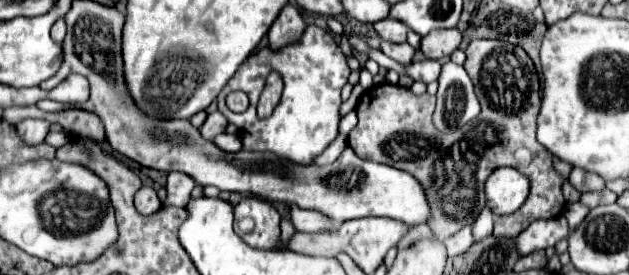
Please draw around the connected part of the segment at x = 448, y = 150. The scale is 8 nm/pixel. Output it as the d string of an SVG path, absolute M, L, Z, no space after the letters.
M473 40L467 46L467 74L475 86L475 92L481 104L481 114L475 120L467 122L461 130L445 134L435 128L433 112L436 107L436 96L427 94L427 92L417 96L409 88L383 82L361 94L357 108L355 108L359 122L349 132L349 146L357 152L359 158L383 162L387 166L405 170L423 184L429 204L431 204L431 224L429 226L439 240L445 240L451 234L459 232L463 226L471 224L471 218L475 218L475 206L486 206L484 184L495 169L502 166L517 168L531 180L529 200L515 214L497 216L495 220L495 236L517 236L537 218L555 218L565 208L565 198L561 192L561 186L565 180L553 168L553 156L535 138L537 114L539 114L539 104L541 104L541 80L539 80L539 74L529 54L523 48L511 42L503 42L503 40Z

